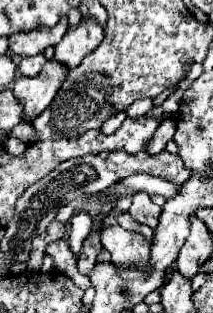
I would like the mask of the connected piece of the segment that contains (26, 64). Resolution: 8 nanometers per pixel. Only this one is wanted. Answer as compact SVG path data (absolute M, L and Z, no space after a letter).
M41 53L35 55L35 57L23 57L21 63L19 63L19 71L25 77L35 77L43 69L45 63L47 63L47 59Z

